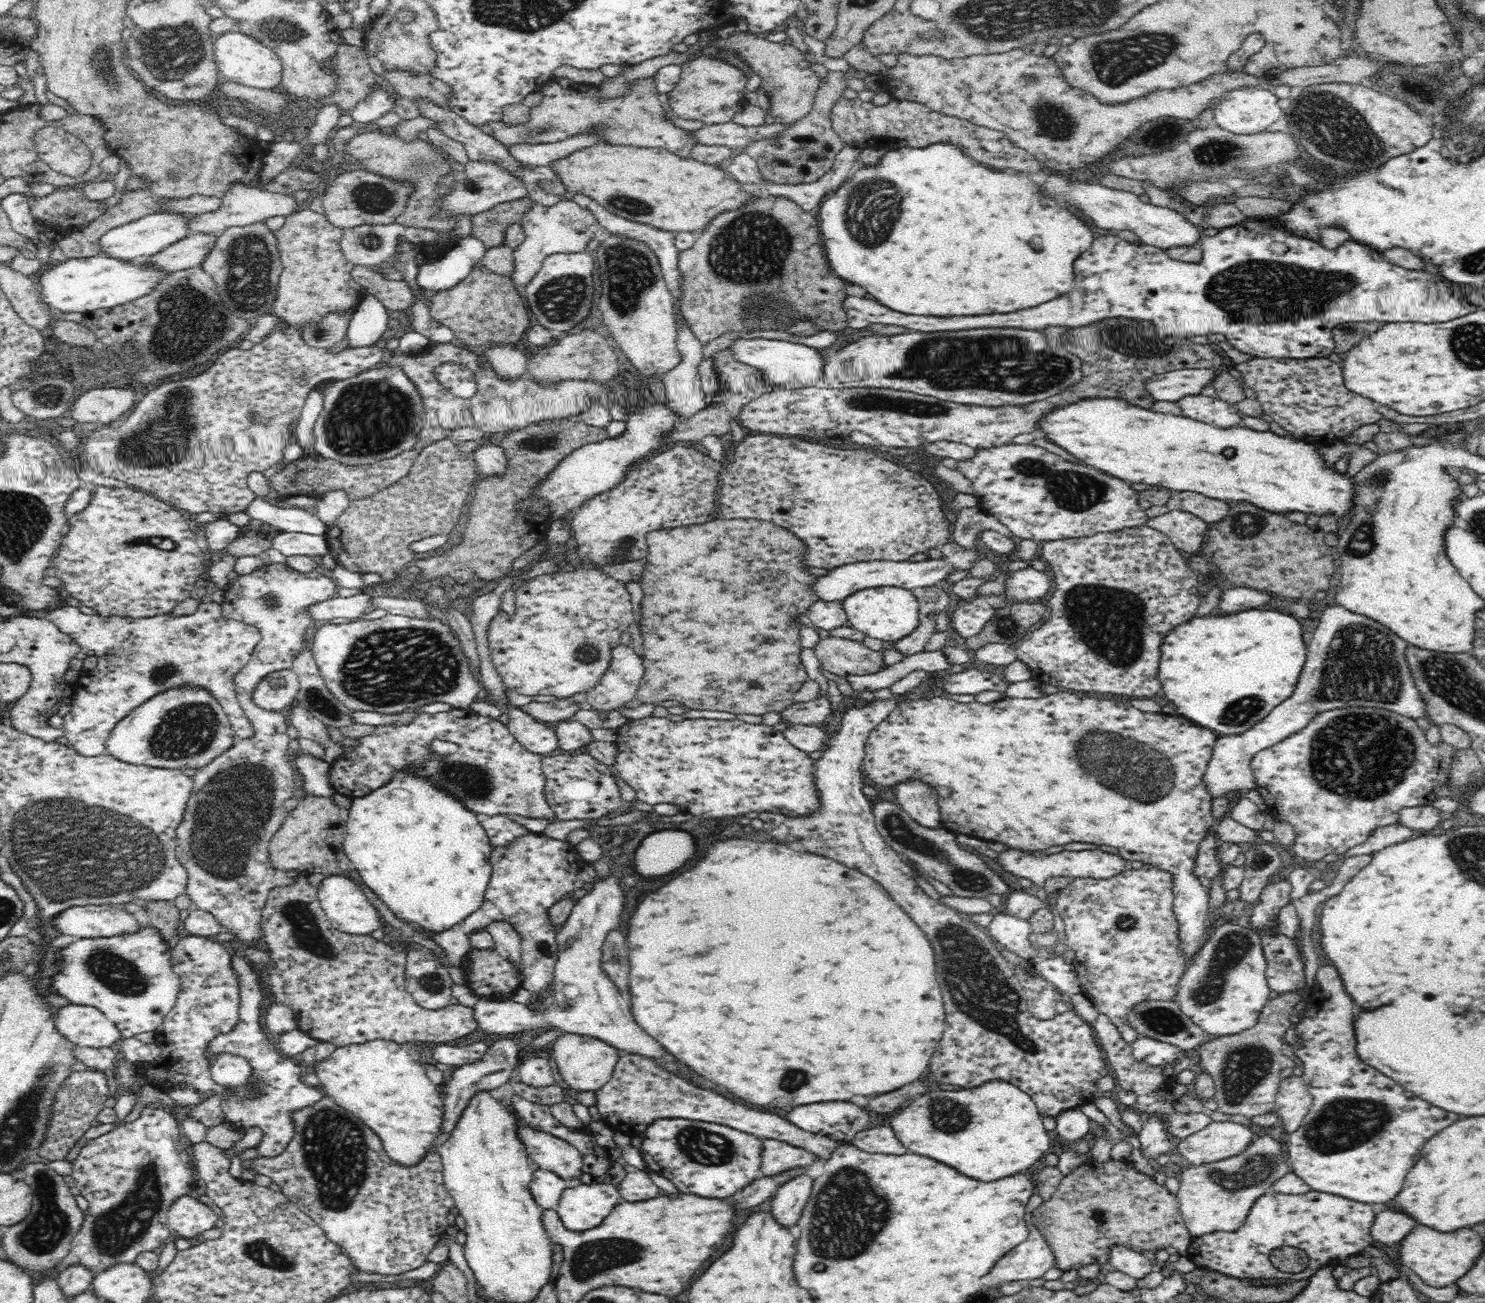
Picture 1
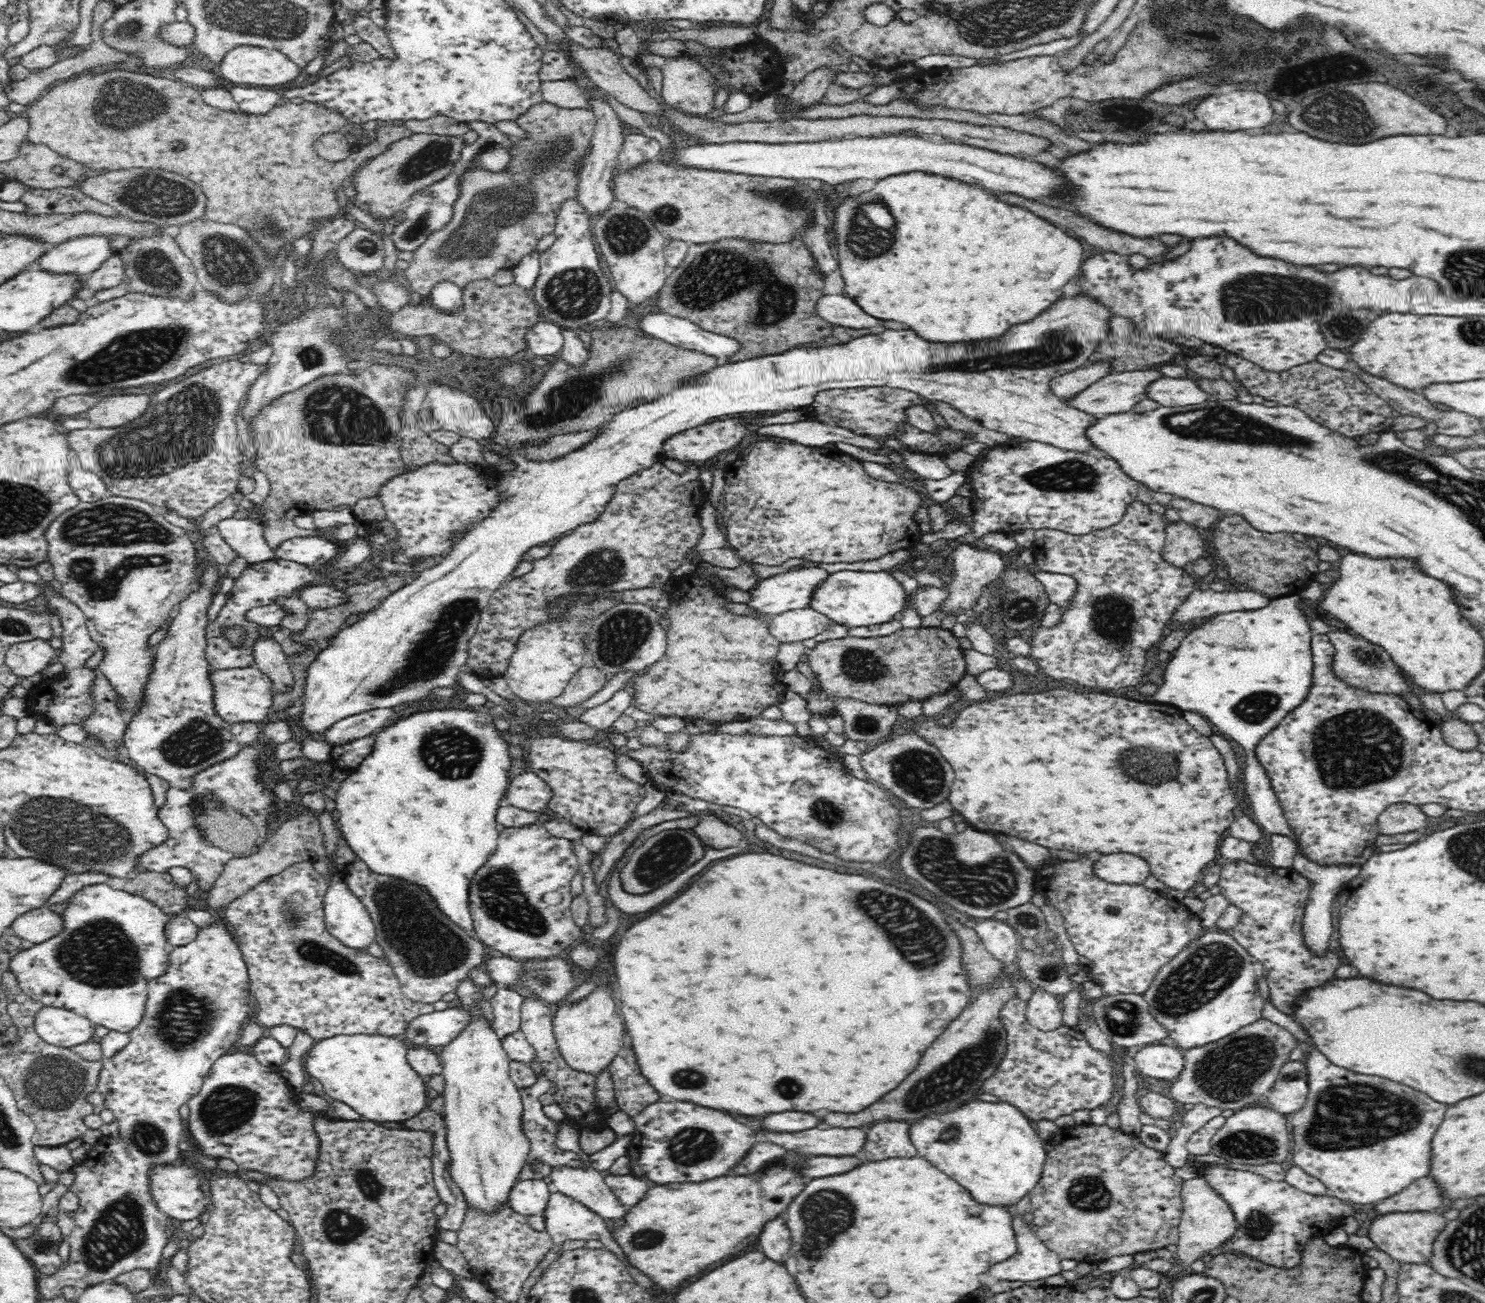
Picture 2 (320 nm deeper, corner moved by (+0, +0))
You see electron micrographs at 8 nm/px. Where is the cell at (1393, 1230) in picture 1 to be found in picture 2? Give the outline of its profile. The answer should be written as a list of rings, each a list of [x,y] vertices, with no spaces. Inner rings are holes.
[[[1420,1178],[1416,1184],[1410,1184],[1390,1198],[1375,1203],[1373,1210],[1376,1215],[1386,1216],[1398,1212],[1428,1212],[1442,1210],[1442,1200],[1436,1184],[1430,1178]]]

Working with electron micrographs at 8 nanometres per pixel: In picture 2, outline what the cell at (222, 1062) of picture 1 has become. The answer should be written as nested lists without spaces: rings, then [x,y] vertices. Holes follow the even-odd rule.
[[[252,1052],[223,1054],[205,1076],[200,1093],[187,1103],[190,1108],[188,1128],[197,1144],[193,1148],[202,1160],[230,1159],[243,1172],[256,1170],[286,1180],[309,1177],[319,1142],[313,1131],[314,1115],[300,1111],[298,1097],[281,1075],[280,1066],[260,1064]]]

